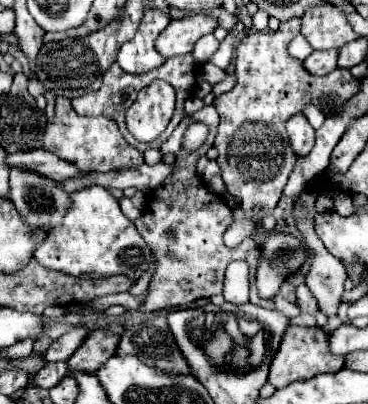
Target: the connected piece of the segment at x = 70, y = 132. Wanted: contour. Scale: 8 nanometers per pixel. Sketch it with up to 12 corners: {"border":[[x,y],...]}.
{"border":[[57,97],[45,149],[81,171],[143,163],[109,117]]}

